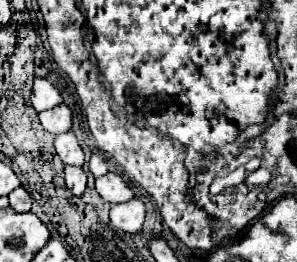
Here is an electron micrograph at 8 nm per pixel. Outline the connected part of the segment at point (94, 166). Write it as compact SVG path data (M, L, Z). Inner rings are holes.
M92 155L88 165L90 165L90 171L94 173L94 177L100 177L100 175L108 173L108 165L106 165L106 161L100 155Z

